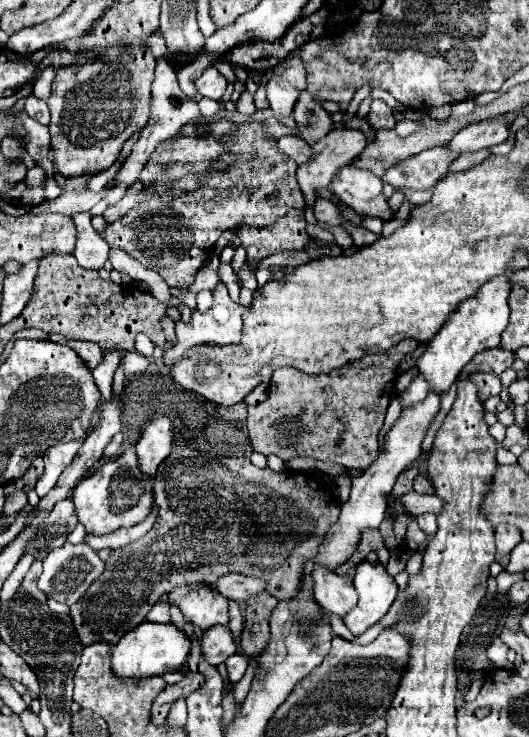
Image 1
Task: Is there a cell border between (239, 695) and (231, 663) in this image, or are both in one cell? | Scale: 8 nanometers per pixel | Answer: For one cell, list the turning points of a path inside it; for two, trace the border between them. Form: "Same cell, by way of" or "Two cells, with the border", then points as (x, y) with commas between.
Two cells, with the border (234, 685), (236, 685), (243, 678), (249, 666), (249, 661), (251, 657)

